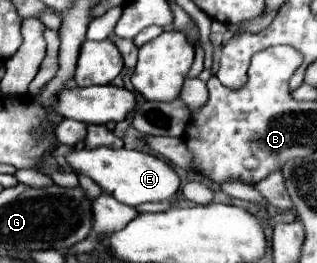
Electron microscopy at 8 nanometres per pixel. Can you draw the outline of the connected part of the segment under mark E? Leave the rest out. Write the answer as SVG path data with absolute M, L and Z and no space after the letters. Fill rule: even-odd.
M96 147L96 149L74 149L68 155L68 163L74 167L76 173L84 173L94 179L104 193L110 193L120 203L126 205L142 205L152 201L166 201L172 199L180 187L180 177L176 171L164 161L144 151L130 151L130 149L110 149L110 147Z

